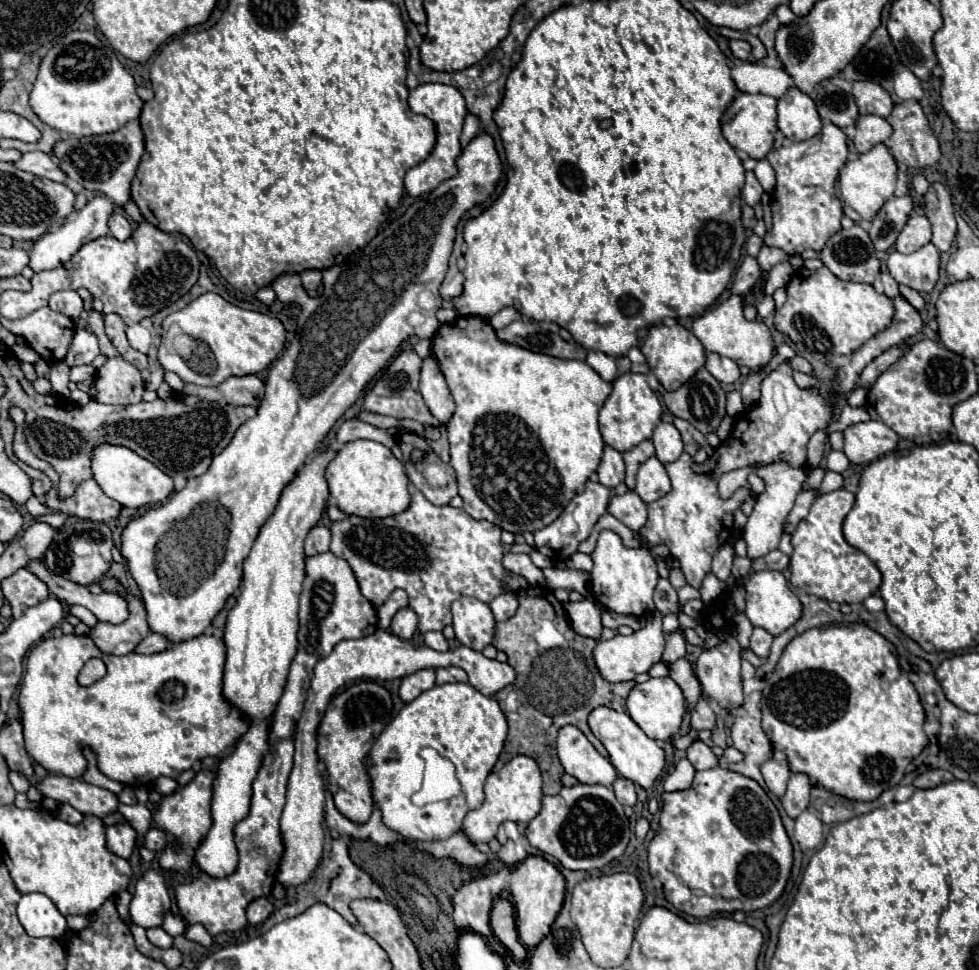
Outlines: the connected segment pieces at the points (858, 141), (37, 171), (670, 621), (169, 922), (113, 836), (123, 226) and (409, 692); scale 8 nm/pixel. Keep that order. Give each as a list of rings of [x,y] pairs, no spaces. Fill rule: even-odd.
[[[867,114],[867,116],[859,116],[857,118],[857,124],[855,124],[855,138],[853,138],[853,144],[857,148],[857,152],[867,152],[871,150],[875,144],[879,142],[885,142],[893,128],[891,124],[881,118],[881,116],[875,116],[875,114]]]
[[[25,152],[17,162],[13,162],[19,170],[31,172],[35,176],[43,176],[55,182],[65,182],[67,176],[61,172],[61,168],[53,162],[53,158],[45,152]]]
[[[677,610],[677,612],[671,612],[671,614],[667,614],[667,616],[663,618],[663,632],[665,632],[665,634],[675,632],[677,628],[681,628],[681,626],[679,626],[679,610]]]
[[[169,914],[169,916],[165,918],[163,928],[165,928],[165,932],[171,934],[171,936],[179,936],[179,934],[185,932],[185,924],[183,924],[183,920],[181,920],[179,916],[173,916],[173,914]]]
[[[127,822],[107,826],[107,846],[113,854],[121,858],[129,858],[135,848],[135,830]]]
[[[115,210],[111,216],[109,216],[109,230],[111,234],[117,238],[117,240],[125,240],[133,234],[133,228],[129,224],[129,220],[125,218],[125,214],[121,210]]]
[[[425,668],[425,670],[419,670],[419,672],[403,678],[399,696],[403,702],[411,702],[413,698],[417,698],[417,694],[421,694],[433,686],[435,686],[435,670]]]

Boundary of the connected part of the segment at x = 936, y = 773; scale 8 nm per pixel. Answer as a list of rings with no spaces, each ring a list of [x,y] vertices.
[[[927,770],[927,772],[923,772],[921,776],[915,778],[913,786],[915,788],[935,788],[935,786],[939,786],[947,780],[951,780],[951,774],[947,774],[943,770]]]

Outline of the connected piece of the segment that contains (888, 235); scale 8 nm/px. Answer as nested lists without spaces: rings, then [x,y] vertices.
[[[893,196],[881,206],[877,216],[871,220],[871,228],[869,228],[869,236],[875,250],[885,252],[895,244],[911,210],[913,210],[913,202],[909,196],[901,196],[901,198]]]

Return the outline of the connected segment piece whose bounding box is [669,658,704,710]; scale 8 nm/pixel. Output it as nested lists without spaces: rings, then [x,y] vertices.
[[[685,658],[677,660],[677,662],[671,666],[669,676],[681,686],[681,690],[683,690],[687,702],[689,702],[689,710],[693,708],[693,702],[697,702],[697,698],[704,697],[702,688],[699,686],[699,682],[697,682],[693,670],[691,670],[691,664],[689,664]]]

